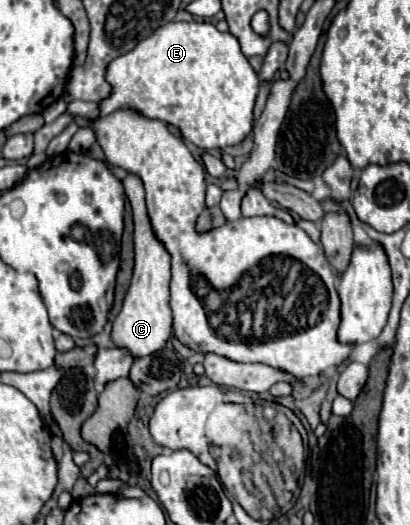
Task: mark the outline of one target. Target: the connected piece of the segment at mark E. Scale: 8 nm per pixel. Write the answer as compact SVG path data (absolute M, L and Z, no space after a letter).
M167 23L151 33L147 39L139 41L135 49L113 59L107 65L107 83L111 85L111 95L99 103L99 117L111 115L119 109L133 109L147 119L159 119L167 125L179 129L181 137L203 149L225 149L243 141L253 125L253 107L259 91L257 73L251 69L249 61L243 57L237 39L231 33L219 33L211 23Z

